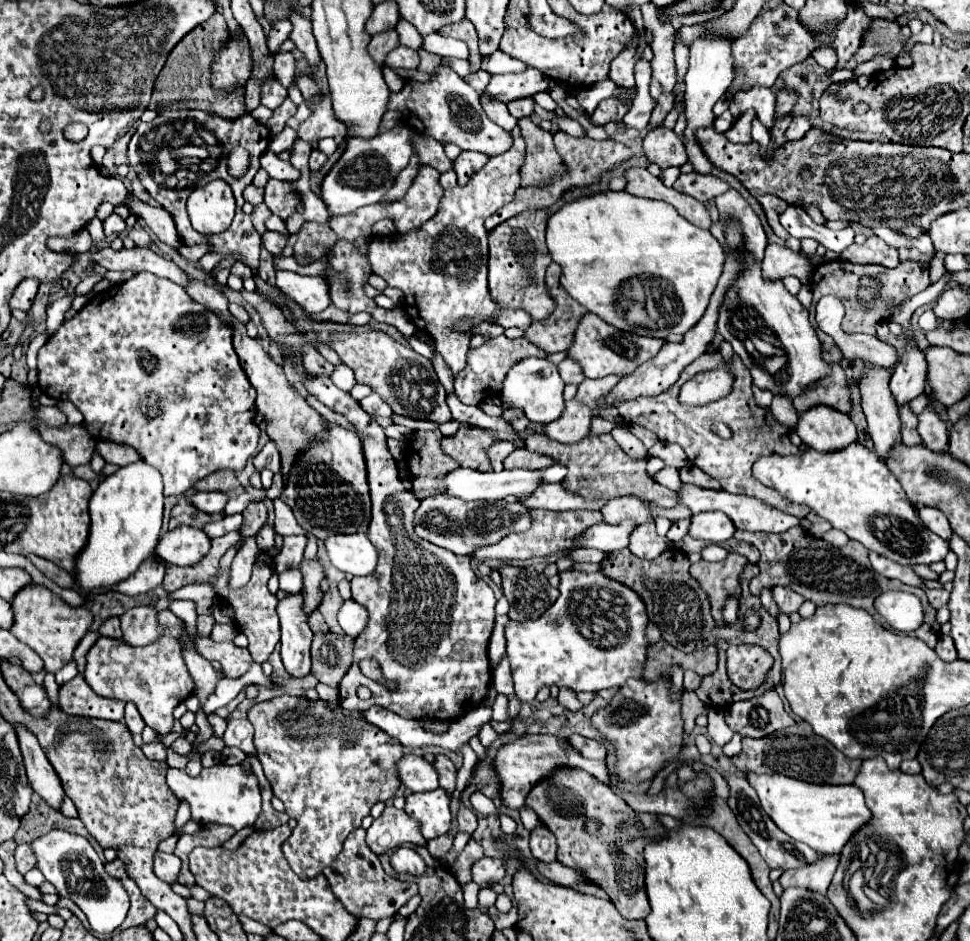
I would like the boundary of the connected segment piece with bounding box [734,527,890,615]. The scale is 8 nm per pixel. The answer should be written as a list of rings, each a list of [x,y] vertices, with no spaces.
[[[792,527],[786,533],[750,533],[736,531],[736,539],[752,543],[762,553],[758,561],[760,573],[750,581],[750,593],[760,595],[762,587],[784,585],[800,593],[804,599],[812,599],[816,605],[844,603],[850,607],[864,609],[872,615],[874,599],[890,589],[890,581],[878,575],[868,561],[868,549],[858,541],[848,541],[844,547],[834,547],[824,539],[812,537],[802,527]]]

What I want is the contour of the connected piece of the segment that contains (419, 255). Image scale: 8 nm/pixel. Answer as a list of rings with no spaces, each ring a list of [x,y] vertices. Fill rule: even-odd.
[[[520,127],[512,129],[512,137],[512,149],[506,155],[490,157],[486,167],[472,175],[466,187],[448,189],[438,213],[418,231],[394,235],[382,239],[380,247],[370,247],[372,271],[390,287],[404,291],[404,311],[418,329],[434,339],[438,353],[454,375],[466,367],[470,331],[480,323],[496,323],[504,329],[518,327],[522,331],[532,323],[526,311],[502,309],[488,293],[488,231],[484,229],[484,221],[514,199],[514,193],[520,189],[520,167],[526,155]],[[460,319],[470,319],[472,325],[468,329],[456,329],[454,325]]]

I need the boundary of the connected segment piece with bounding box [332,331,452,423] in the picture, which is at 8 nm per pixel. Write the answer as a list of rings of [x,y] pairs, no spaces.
[[[364,331],[356,335],[332,335],[332,349],[340,355],[342,363],[346,363],[354,371],[356,383],[368,385],[392,407],[394,413],[432,423],[446,423],[452,419],[446,405],[446,391],[440,385],[430,359],[418,355],[412,347],[394,341],[382,331]]]

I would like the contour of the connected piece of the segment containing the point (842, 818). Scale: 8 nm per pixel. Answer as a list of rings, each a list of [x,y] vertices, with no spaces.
[[[746,773],[748,783],[756,789],[762,809],[770,819],[796,841],[810,845],[818,853],[838,855],[852,833],[868,819],[870,811],[864,805],[864,795],[854,785],[812,785],[784,775],[756,775]]]

